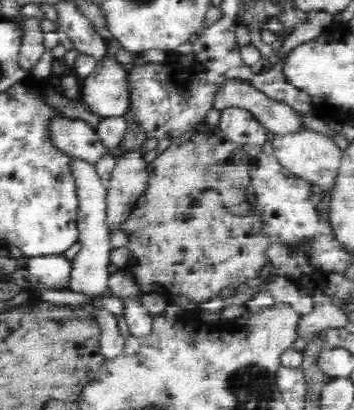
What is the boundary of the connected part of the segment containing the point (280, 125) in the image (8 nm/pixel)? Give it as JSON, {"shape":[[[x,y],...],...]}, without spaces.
{"shape":[[[226,79],[212,93],[212,108],[221,111],[226,107],[240,107],[250,111],[273,134],[303,128],[303,115],[295,113],[284,103],[269,99],[261,90],[243,79]]]}

